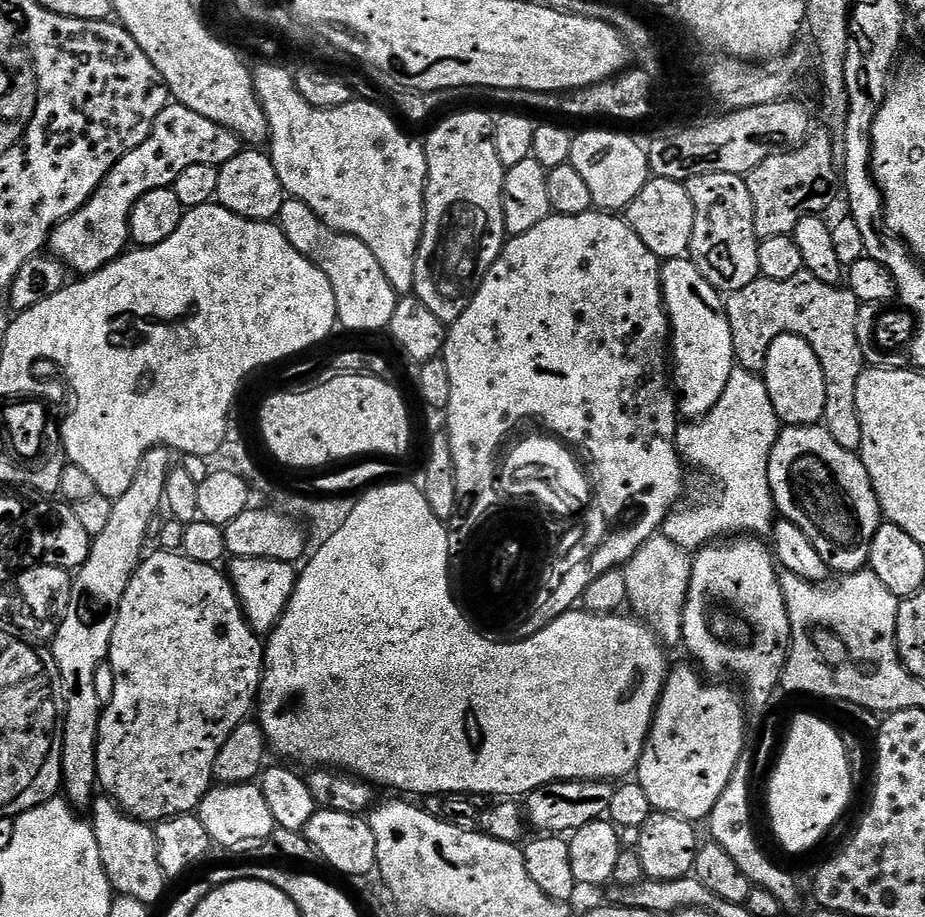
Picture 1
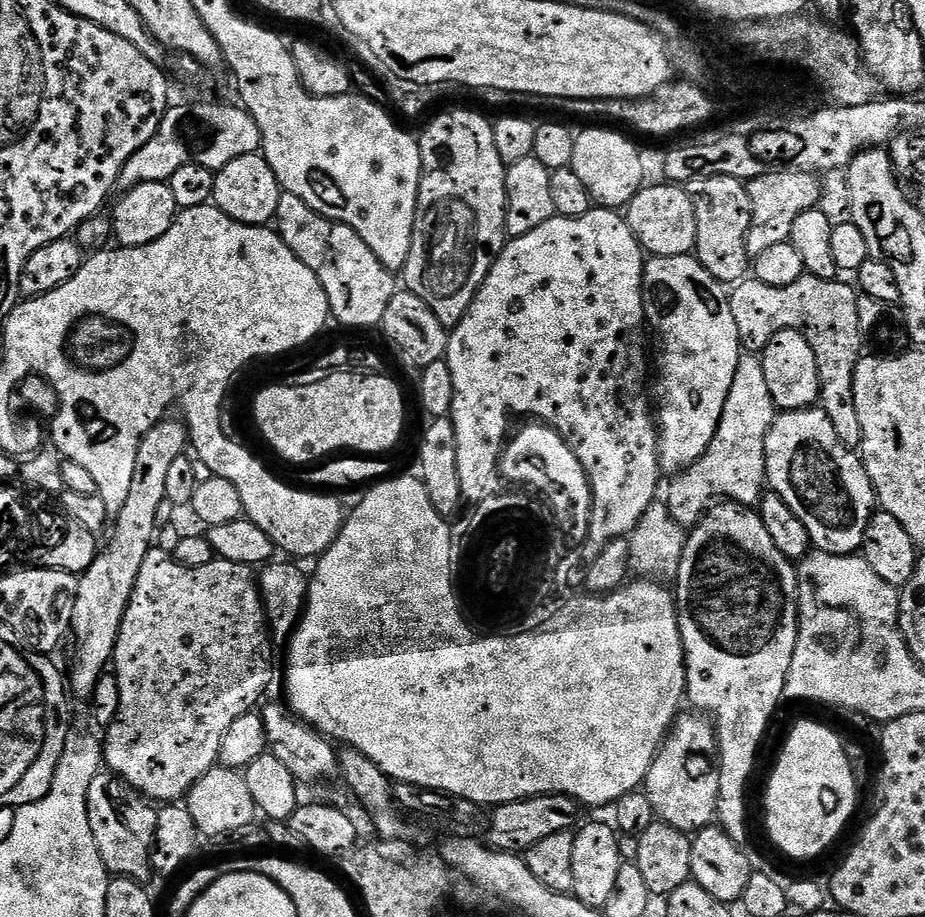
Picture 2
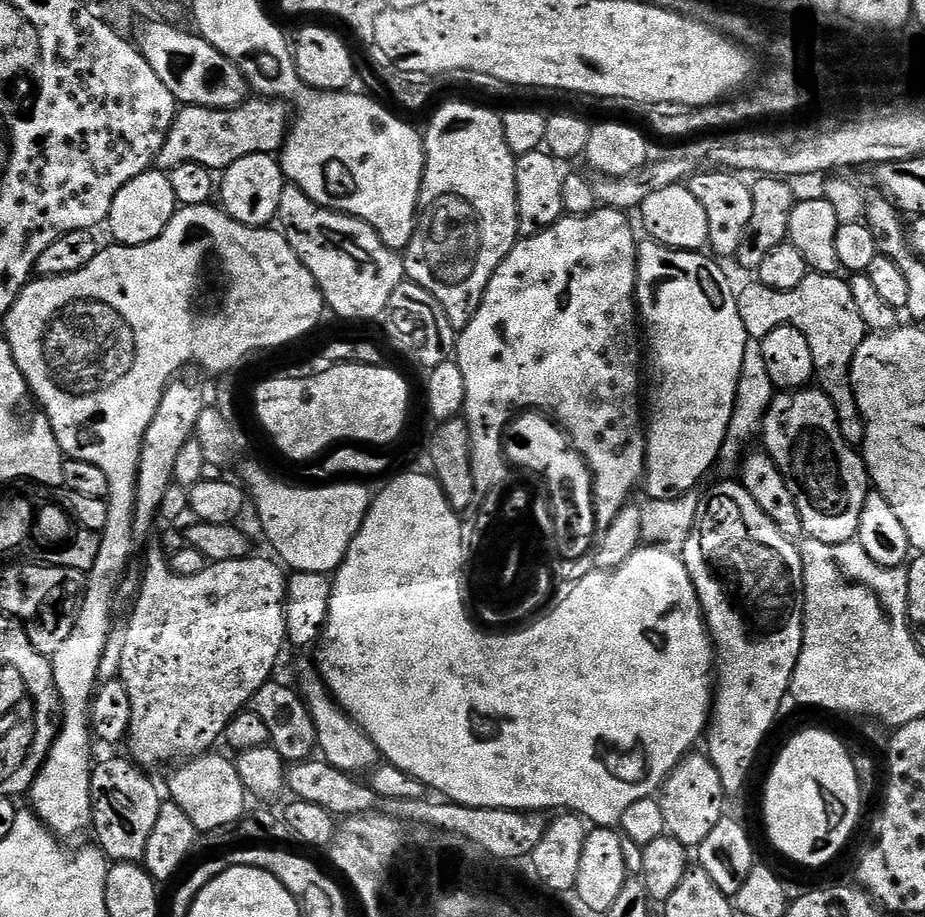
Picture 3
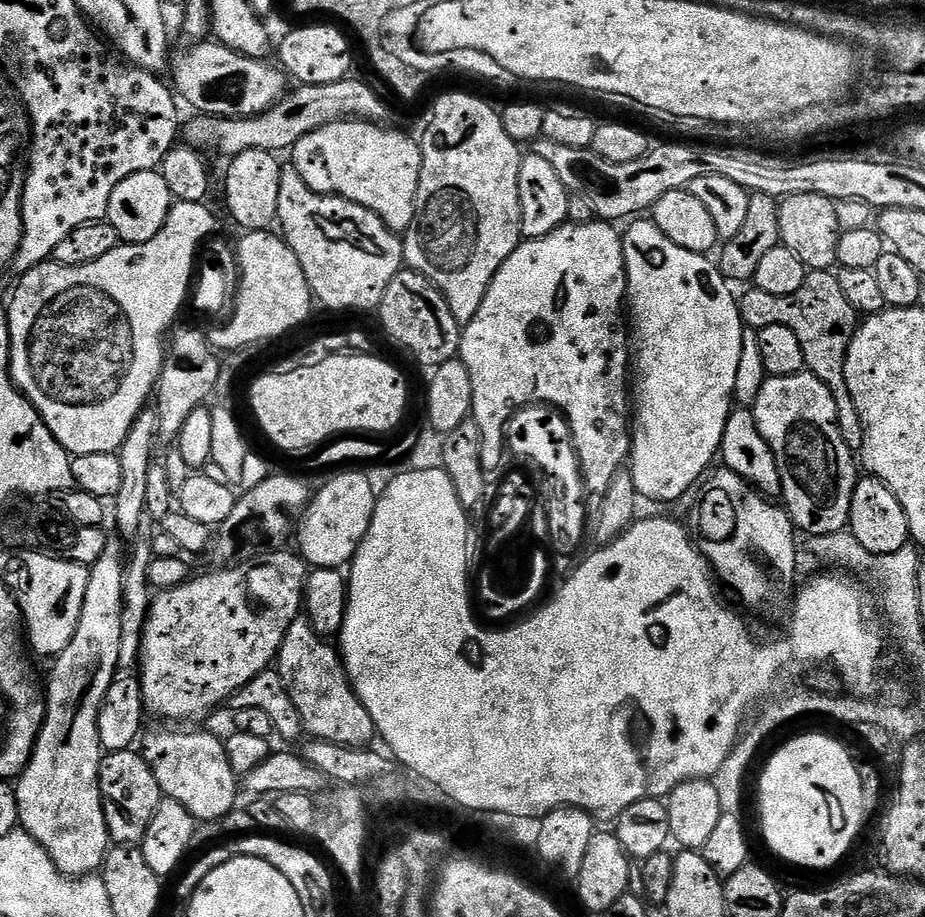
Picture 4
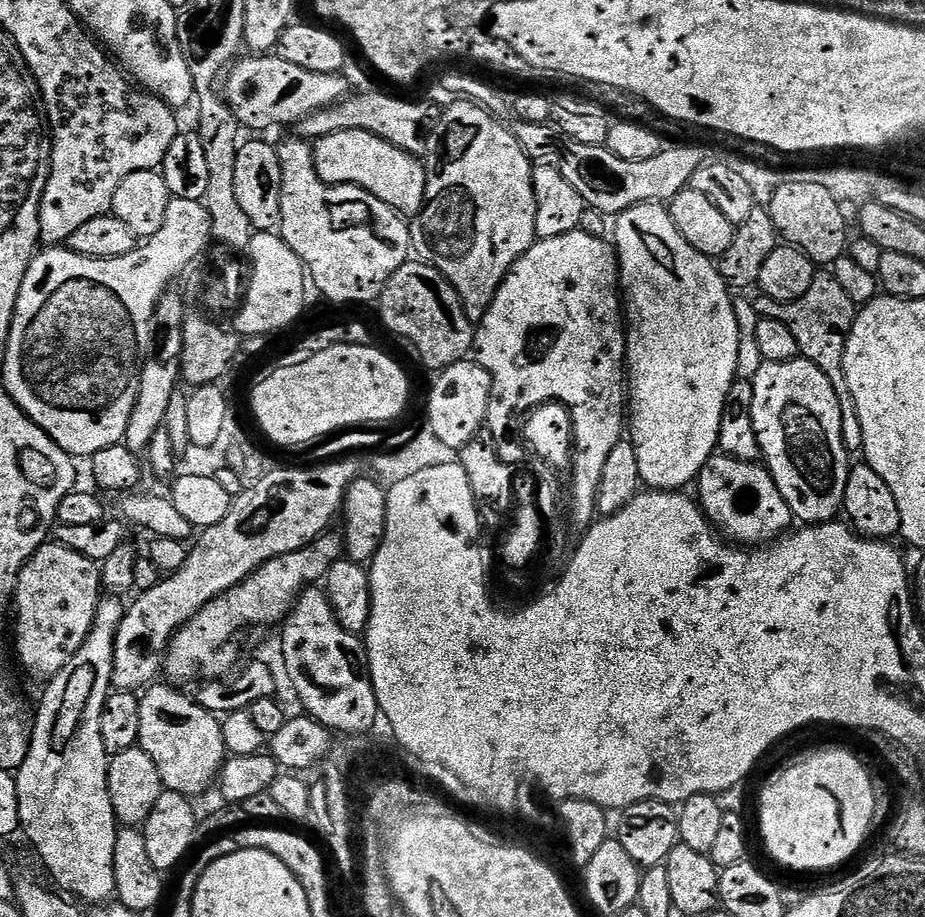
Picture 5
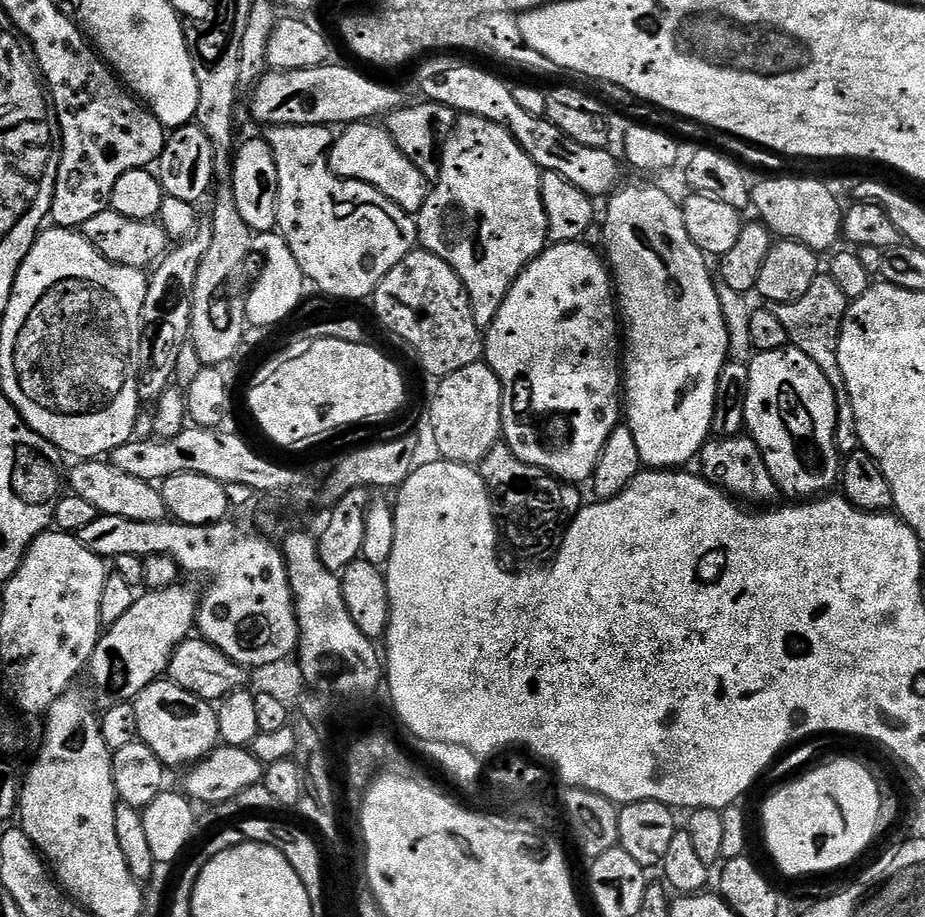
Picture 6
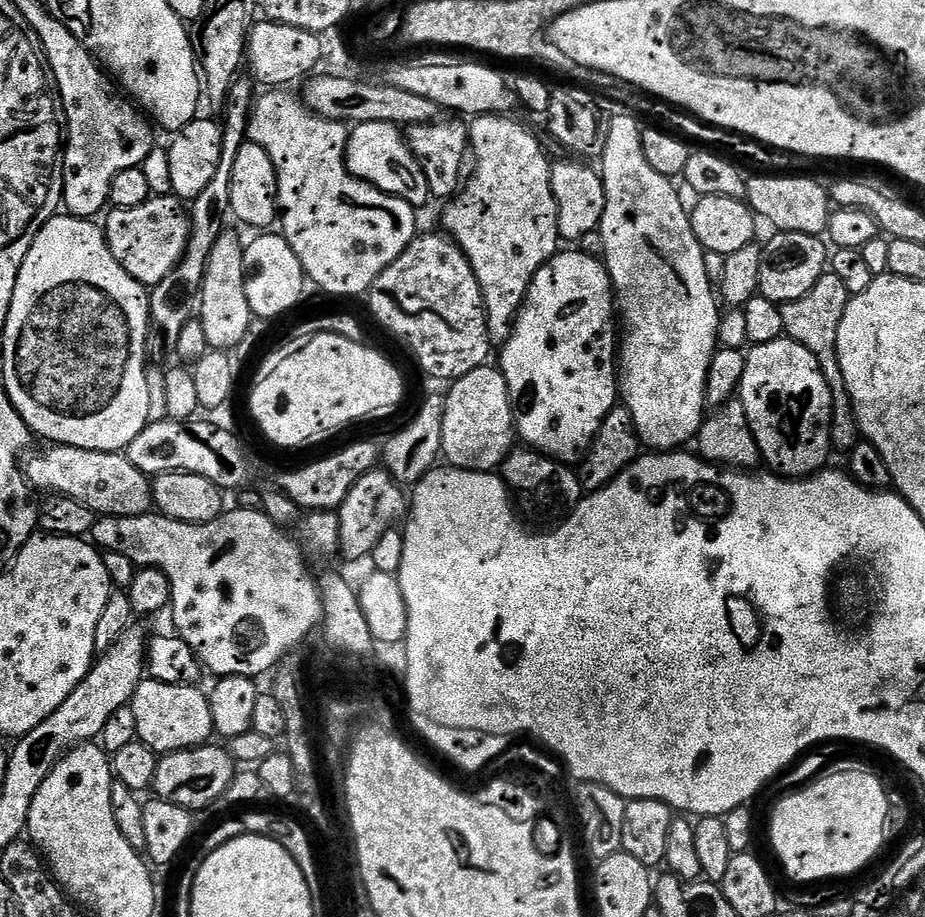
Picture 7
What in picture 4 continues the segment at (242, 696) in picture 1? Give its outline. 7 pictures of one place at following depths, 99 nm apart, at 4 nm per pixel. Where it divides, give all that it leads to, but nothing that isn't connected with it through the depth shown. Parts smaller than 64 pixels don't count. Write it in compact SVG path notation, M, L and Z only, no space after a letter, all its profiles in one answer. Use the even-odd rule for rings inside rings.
M295 551L268 552L255 562L222 566L206 576L196 575L185 584L153 595L144 633L140 636L140 689L144 707L156 716L180 720L183 716L204 716L211 708L223 705L246 682L273 667L280 653L286 630L301 615L304 583L310 565Z

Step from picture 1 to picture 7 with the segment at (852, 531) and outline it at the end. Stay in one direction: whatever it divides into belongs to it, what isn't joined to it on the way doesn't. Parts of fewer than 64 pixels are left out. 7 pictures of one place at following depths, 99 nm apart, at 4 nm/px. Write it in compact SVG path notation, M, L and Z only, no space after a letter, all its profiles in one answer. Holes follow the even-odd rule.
M781 338L755 345L751 351L747 353L746 374L742 374L738 399L746 410L763 463L781 476L812 476L827 465L824 463L828 455L834 452L830 386L820 373L814 354L798 342Z

